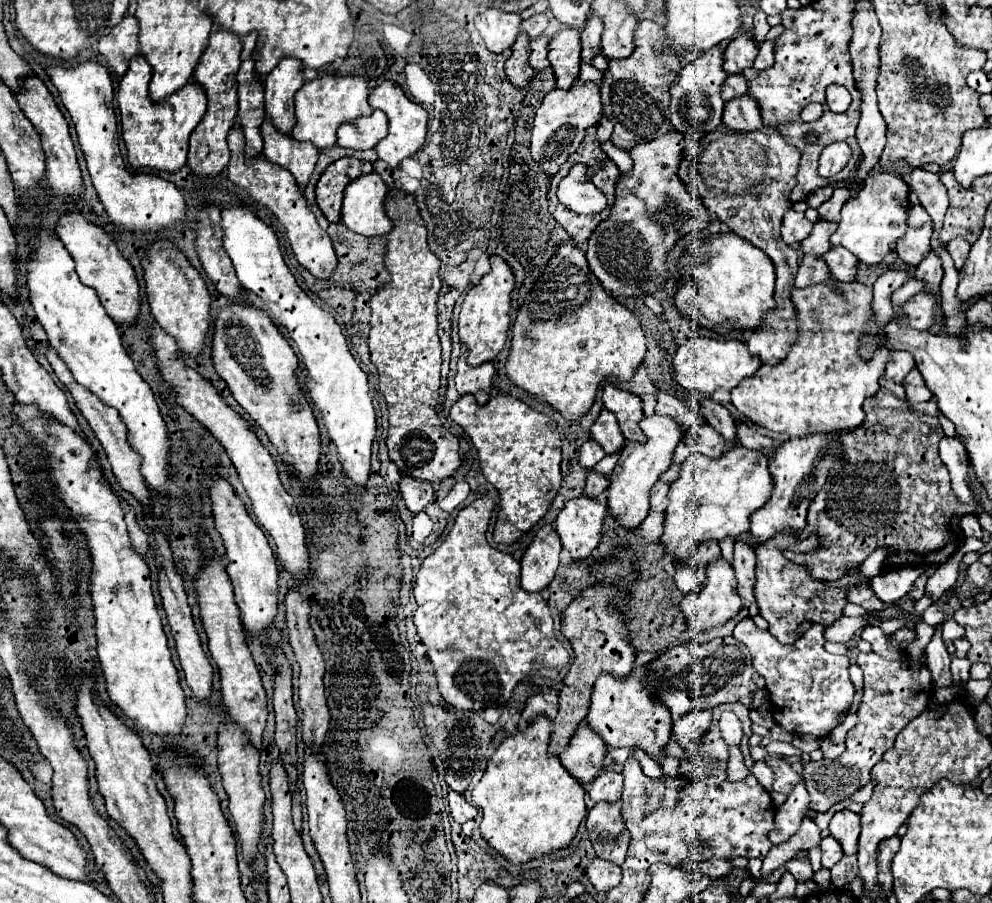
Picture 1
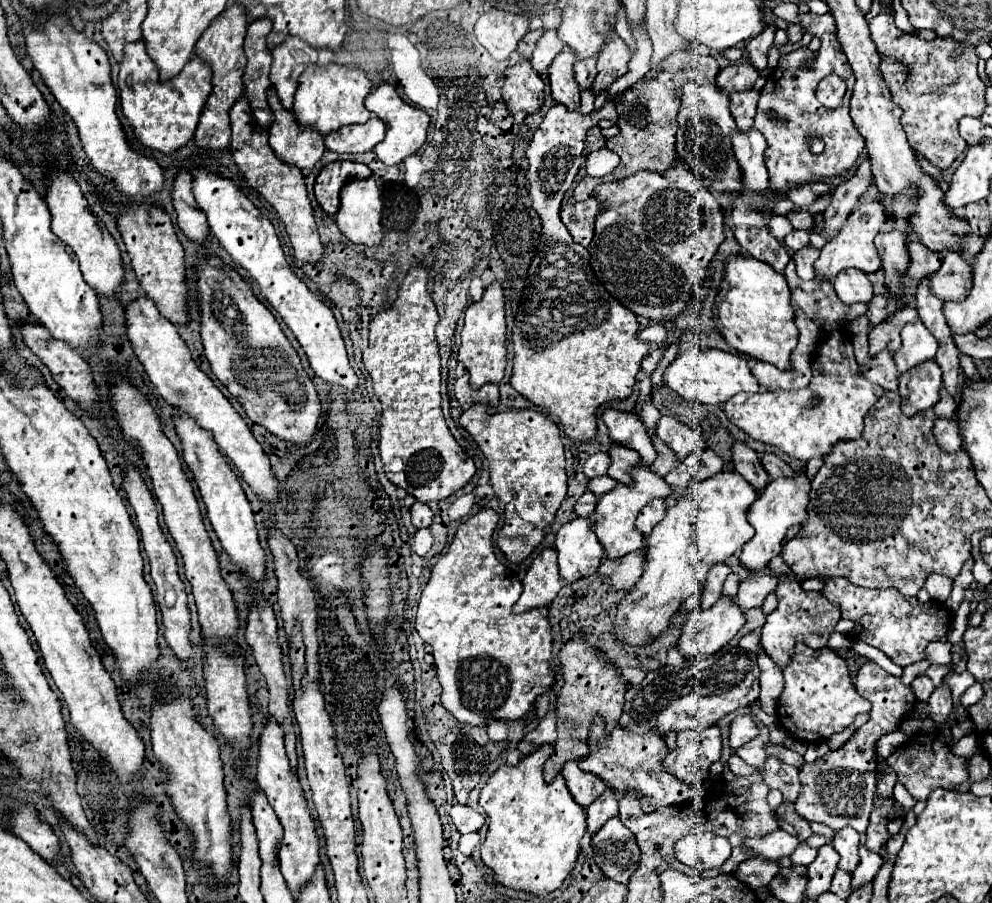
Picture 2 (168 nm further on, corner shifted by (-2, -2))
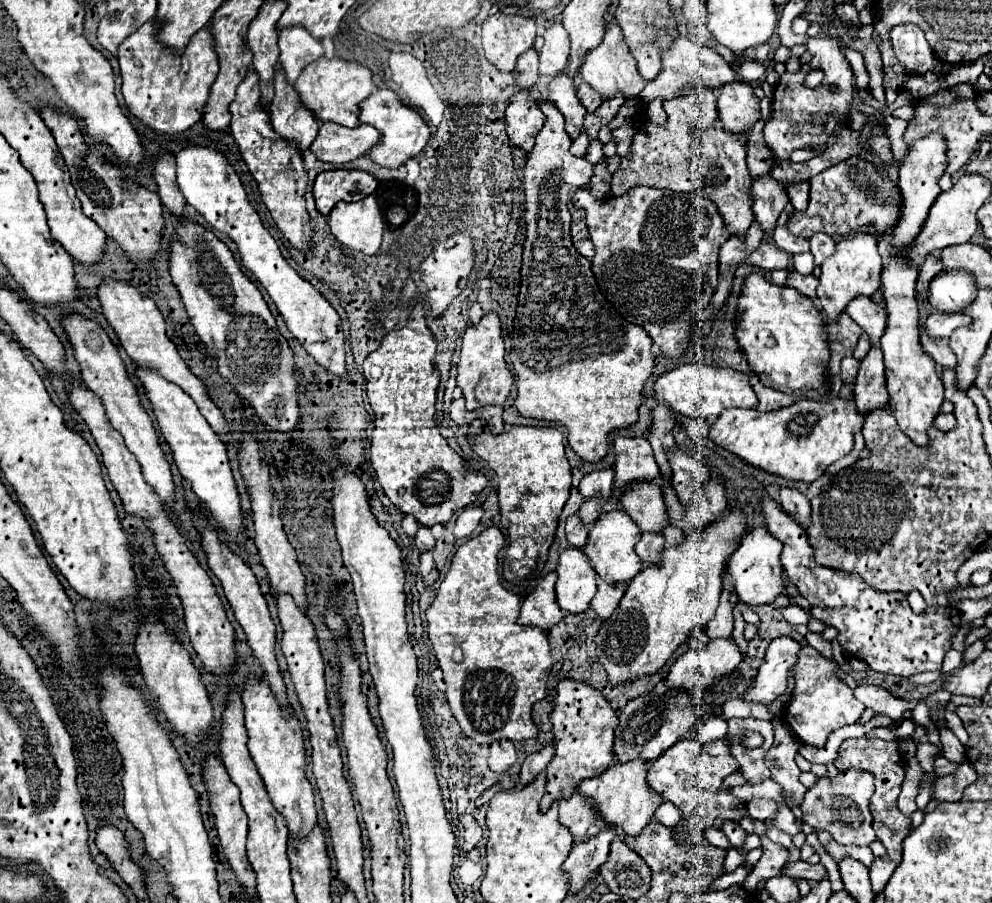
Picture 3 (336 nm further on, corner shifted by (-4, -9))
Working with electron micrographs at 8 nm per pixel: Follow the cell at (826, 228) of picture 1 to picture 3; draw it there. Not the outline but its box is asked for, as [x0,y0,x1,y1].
[788,271,818,297]

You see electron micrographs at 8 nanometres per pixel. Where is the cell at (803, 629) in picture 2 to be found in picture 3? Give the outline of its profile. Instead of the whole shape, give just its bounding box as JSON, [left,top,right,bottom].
[744,637,802,703]

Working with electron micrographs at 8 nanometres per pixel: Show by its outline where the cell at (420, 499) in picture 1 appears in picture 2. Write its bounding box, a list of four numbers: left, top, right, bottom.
[410,502,432,528]

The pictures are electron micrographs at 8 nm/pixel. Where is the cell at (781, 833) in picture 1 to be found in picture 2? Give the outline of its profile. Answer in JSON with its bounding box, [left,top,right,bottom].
[744,830,798,860]

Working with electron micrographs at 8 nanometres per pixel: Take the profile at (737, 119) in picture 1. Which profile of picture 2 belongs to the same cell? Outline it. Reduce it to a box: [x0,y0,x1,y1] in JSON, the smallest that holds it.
[732,128,770,192]

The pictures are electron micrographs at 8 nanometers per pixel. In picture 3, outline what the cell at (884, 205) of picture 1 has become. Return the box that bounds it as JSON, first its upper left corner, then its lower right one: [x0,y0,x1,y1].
[818,231,882,321]

